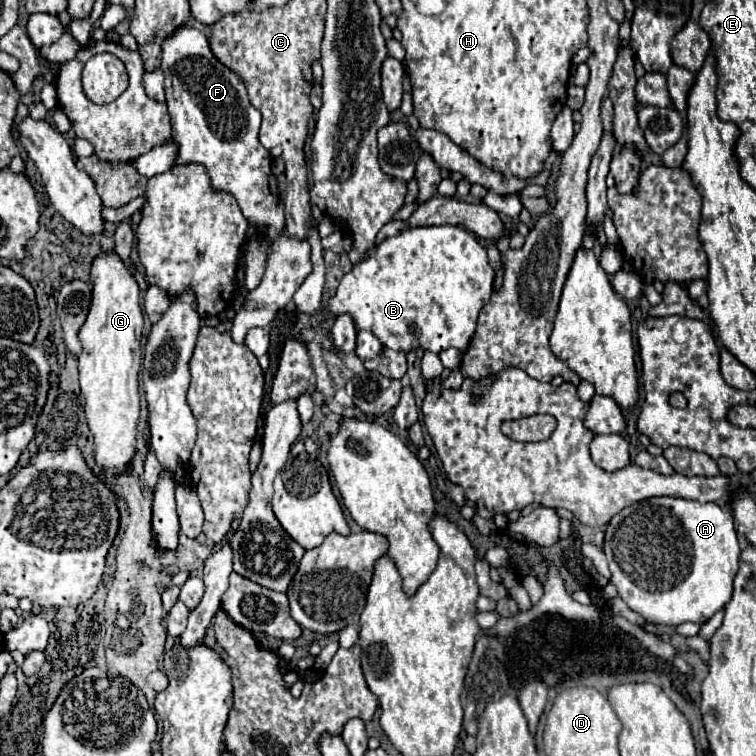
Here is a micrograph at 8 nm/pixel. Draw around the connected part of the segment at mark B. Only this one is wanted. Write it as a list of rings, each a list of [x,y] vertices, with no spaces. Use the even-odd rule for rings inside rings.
[[[458,225],[414,227],[384,239],[370,259],[356,263],[354,269],[340,281],[338,293],[330,299],[326,311],[312,315],[312,327],[316,327],[320,319],[326,319],[328,315],[350,313],[358,329],[374,333],[376,339],[388,349],[398,349],[404,353],[426,349],[440,353],[454,347],[464,351],[476,331],[476,319],[482,305],[490,301],[492,285],[494,271],[488,265],[486,247],[478,243],[474,233]]]

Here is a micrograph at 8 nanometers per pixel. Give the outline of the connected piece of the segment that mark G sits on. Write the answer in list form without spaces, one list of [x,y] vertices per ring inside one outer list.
[[[102,251],[94,257],[90,267],[92,303],[86,321],[80,329],[82,353],[78,357],[80,389],[86,399],[84,413],[88,427],[94,433],[96,461],[106,473],[118,475],[134,455],[136,421],[140,413],[138,371],[142,363],[140,335],[144,315],[140,309],[140,287],[134,271],[116,251]]]

